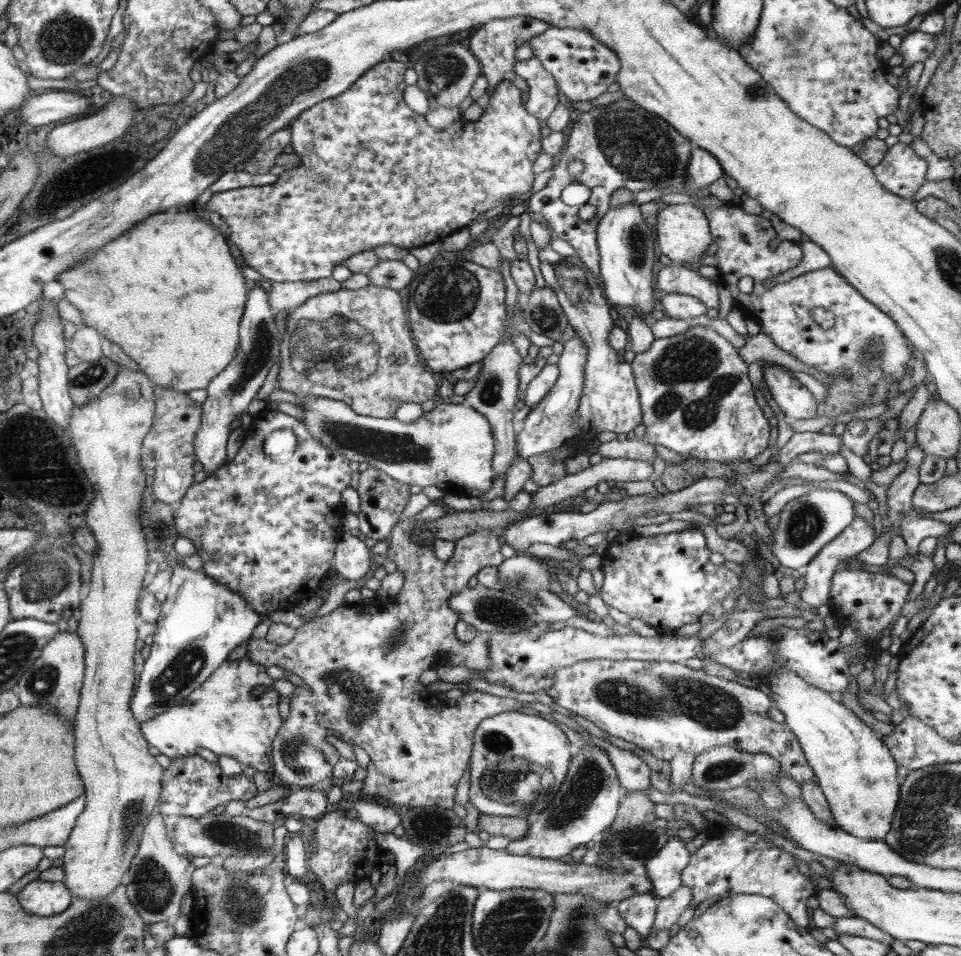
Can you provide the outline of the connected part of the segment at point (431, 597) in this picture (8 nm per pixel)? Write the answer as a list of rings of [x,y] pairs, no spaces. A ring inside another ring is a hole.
[[[431,502],[424,510],[418,512],[415,516],[398,523],[391,532],[392,543],[389,545],[389,552],[386,554],[387,561],[394,561],[398,572],[402,572],[404,576],[404,584],[400,588],[396,597],[384,598],[379,597],[375,602],[358,602],[357,604],[342,604],[335,610],[332,610],[329,614],[326,614],[318,619],[314,619],[310,622],[304,623],[300,626],[294,638],[290,640],[286,645],[276,645],[272,642],[268,642],[265,638],[256,639],[251,638],[247,643],[246,657],[250,661],[260,664],[262,666],[281,666],[286,671],[292,670],[294,674],[297,674],[299,678],[305,682],[302,687],[296,686],[293,692],[292,700],[290,702],[290,715],[287,720],[284,721],[282,728],[279,730],[279,736],[275,737],[274,748],[272,749],[272,774],[275,778],[281,782],[288,784],[292,788],[306,788],[311,787],[320,780],[326,780],[326,778],[334,778],[334,766],[337,761],[336,747],[330,744],[327,740],[328,735],[336,737],[341,742],[344,742],[346,746],[359,746],[364,749],[370,757],[370,762],[367,766],[367,775],[363,780],[361,793],[368,794],[368,796],[374,796],[375,799],[387,802],[390,805],[398,806],[410,806],[410,807],[429,807],[439,806],[445,809],[451,809],[454,804],[454,794],[456,794],[456,784],[462,779],[464,775],[464,769],[469,766],[470,757],[473,747],[473,736],[478,725],[482,724],[484,719],[491,716],[498,715],[509,711],[520,711],[524,706],[520,700],[513,700],[508,697],[499,697],[488,692],[482,692],[481,690],[470,689],[467,692],[463,692],[463,696],[457,700],[457,702],[450,702],[445,700],[445,696],[441,694],[428,694],[428,685],[424,685],[424,674],[428,674],[428,669],[437,668],[441,665],[442,656],[450,652],[450,666],[465,666],[469,669],[486,671],[492,666],[490,661],[490,636],[492,633],[482,633],[477,630],[476,636],[470,642],[460,642],[456,638],[456,623],[464,622],[464,619],[460,618],[460,614],[451,606],[451,598],[462,589],[468,588],[468,580],[473,576],[476,576],[482,568],[486,566],[500,567],[504,562],[504,556],[501,554],[501,542],[498,539],[498,534],[494,532],[488,532],[487,534],[478,534],[478,532],[470,533],[466,536],[455,541],[455,550],[453,556],[449,560],[438,560],[435,556],[435,552],[432,548],[423,548],[420,545],[412,543],[412,524],[416,520],[434,520],[436,518],[442,518],[444,514],[450,512],[450,508],[445,506],[442,502]]]

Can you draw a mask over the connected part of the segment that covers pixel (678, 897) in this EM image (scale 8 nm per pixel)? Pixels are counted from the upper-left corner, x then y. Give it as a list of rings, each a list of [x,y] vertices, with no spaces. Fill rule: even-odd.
[[[682,885],[667,898],[658,900],[656,921],[651,932],[671,929],[672,925],[678,921],[680,915],[692,903],[692,899],[692,889]]]

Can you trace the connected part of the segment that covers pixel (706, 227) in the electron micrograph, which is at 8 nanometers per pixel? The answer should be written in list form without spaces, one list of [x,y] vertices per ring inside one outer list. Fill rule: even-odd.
[[[692,203],[669,204],[658,211],[657,218],[656,230],[659,231],[660,250],[664,251],[665,261],[684,266],[688,266],[688,262],[698,262],[714,235],[710,229],[710,220],[704,215],[702,208]]]

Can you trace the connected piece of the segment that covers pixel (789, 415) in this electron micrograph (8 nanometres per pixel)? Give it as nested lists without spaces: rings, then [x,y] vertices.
[[[763,361],[763,381],[786,418],[790,421],[816,418],[816,408],[820,408],[820,403],[805,384],[794,378],[784,366]]]

